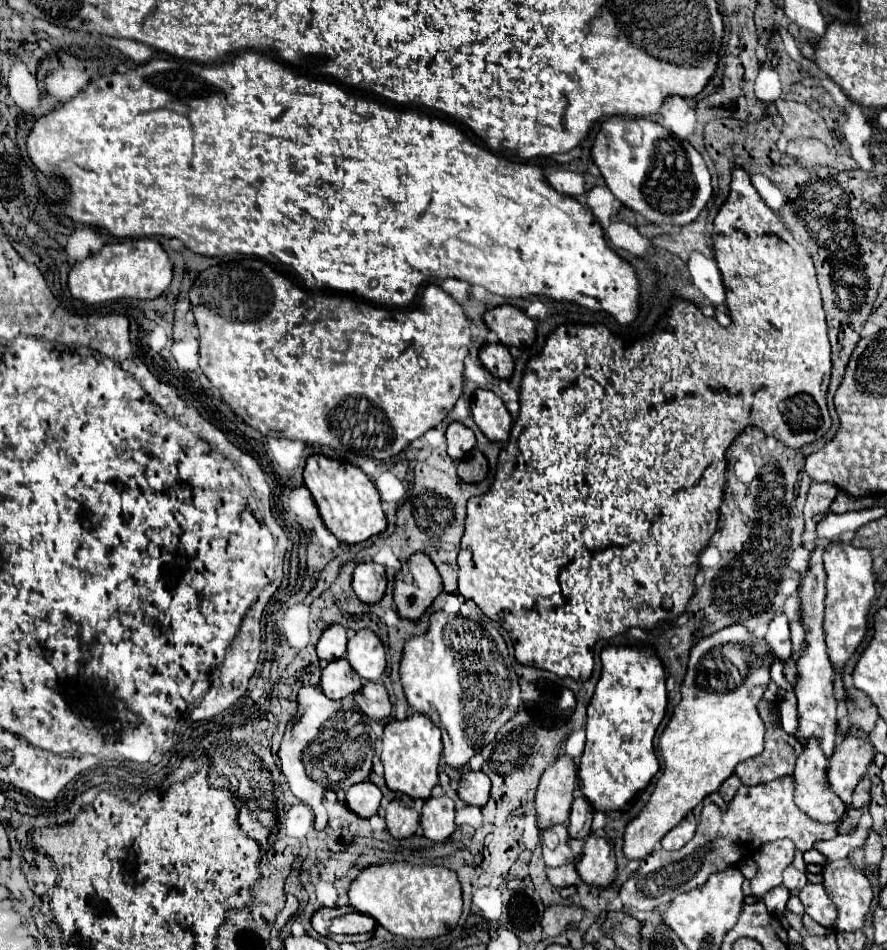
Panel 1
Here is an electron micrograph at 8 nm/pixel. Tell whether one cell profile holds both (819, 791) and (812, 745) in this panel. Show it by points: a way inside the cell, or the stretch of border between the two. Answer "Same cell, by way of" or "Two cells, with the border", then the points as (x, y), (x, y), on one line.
Same cell, by way of (812, 787)

